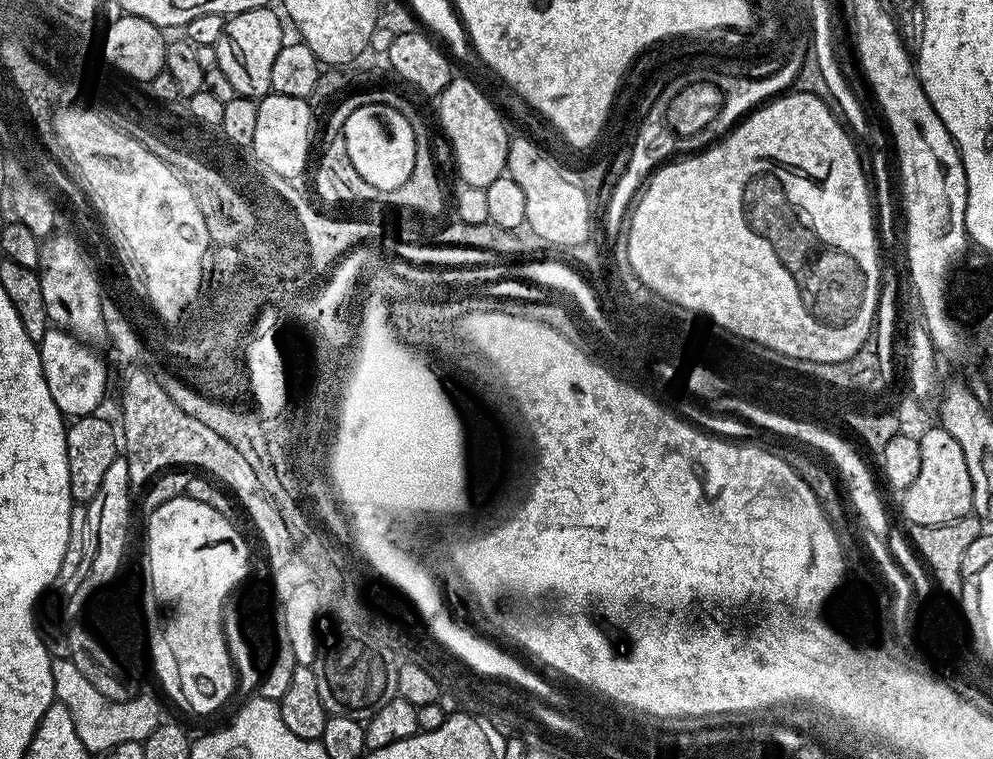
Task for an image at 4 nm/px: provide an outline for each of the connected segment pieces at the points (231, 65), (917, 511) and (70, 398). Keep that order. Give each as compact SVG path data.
M272 6L227 17L222 38L216 43L216 67L230 78L230 86L234 86L238 96L263 98L272 92L270 70L274 58L278 58L278 50L286 43L284 27Z
M941 426L926 429L918 439L922 466L918 478L902 493L905 521L918 526L938 526L969 515L973 511L971 480L962 447Z
M49 330L38 347L46 386L50 386L50 398L54 398L58 410L68 418L93 415L108 388L108 368L97 349L63 330Z

